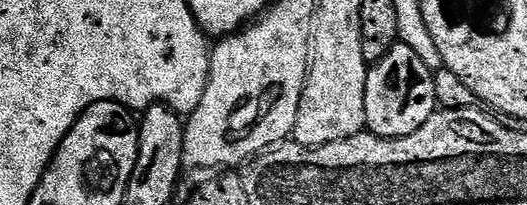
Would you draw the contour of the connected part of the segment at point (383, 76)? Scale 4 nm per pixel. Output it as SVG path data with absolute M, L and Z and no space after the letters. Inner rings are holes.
M397 45L375 62L368 70L366 79L366 119L367 132L375 137L405 137L414 135L426 119L437 112L438 106L434 95L434 73L418 59L410 47Z

